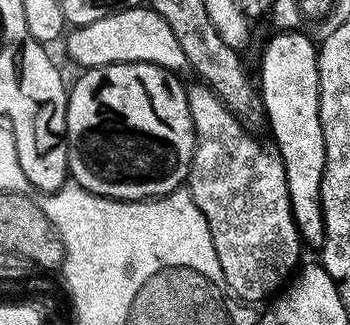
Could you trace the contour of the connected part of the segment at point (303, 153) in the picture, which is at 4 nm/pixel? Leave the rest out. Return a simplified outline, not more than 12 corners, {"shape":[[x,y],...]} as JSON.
{"shape":[[272,34],[257,91],[299,238],[319,249],[316,40]]}

